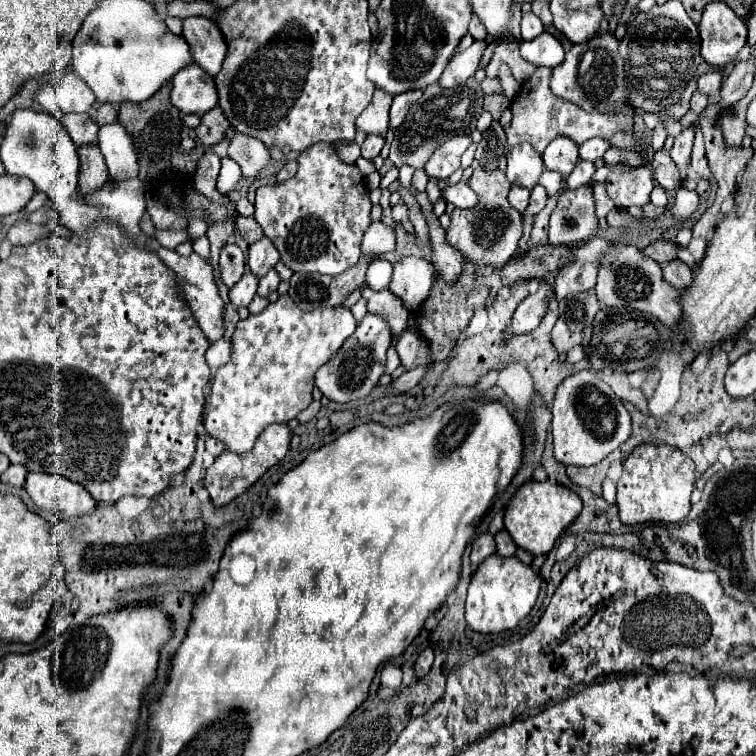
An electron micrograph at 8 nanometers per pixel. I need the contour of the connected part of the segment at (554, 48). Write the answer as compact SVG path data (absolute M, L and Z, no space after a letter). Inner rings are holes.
M542 33L532 41L522 41L520 53L526 61L542 65L542 67L558 67L564 61L562 43L550 33Z

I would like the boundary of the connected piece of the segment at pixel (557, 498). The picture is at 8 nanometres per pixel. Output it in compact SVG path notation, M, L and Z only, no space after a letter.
M528 481L524 483L512 501L508 503L506 517L504 517L504 527L514 539L514 543L528 553L536 555L548 555L552 547L558 543L558 539L564 535L564 531L574 523L574 519L582 511L582 501L578 495L562 485L552 485L548 481L538 483L538 481Z

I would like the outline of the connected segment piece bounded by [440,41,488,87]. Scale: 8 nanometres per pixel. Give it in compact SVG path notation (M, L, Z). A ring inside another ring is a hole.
M474 41L466 51L454 55L440 77L442 87L458 87L464 85L480 67L480 59L488 47L488 41Z

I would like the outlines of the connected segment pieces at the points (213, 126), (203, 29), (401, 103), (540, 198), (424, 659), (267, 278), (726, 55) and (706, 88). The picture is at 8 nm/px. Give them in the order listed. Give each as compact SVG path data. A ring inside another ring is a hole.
M216 105L212 111L202 115L202 123L196 129L196 137L204 147L212 147L214 143L224 139L224 133L226 133L228 125L230 123L224 119L224 113Z
M192 17L184 19L184 31L182 37L192 49L194 61L208 71L208 75L218 75L222 61L226 57L226 43L220 35L220 29L216 23L204 17Z
M408 91L404 95L396 95L392 109L390 109L390 129L398 129L404 123L404 117L412 103L416 103L422 97L422 91Z
M536 185L536 187L532 189L530 205L528 205L528 209L526 209L526 213L524 213L524 215L526 215L526 217L534 217L534 215L538 215L538 211L542 211L542 209L544 209L546 199L548 199L546 189L544 189L542 185Z
M428 647L428 649L424 649L424 651L418 655L418 659L416 659L416 663L414 663L416 673L418 673L420 677L426 677L428 671L430 671L430 667L432 667L432 661L434 661L434 651Z
M276 269L268 271L262 279L260 279L260 285L258 285L258 295L260 297L268 297L272 291L278 289L278 283L280 283L280 277L276 273Z
M708 3L698 25L702 57L708 65L724 69L748 43L746 23L726 3Z
M716 71L716 73L706 73L706 75L702 75L700 79L698 79L698 91L702 93L702 95L714 95L718 89L720 89L720 85L722 85L722 73L720 71Z

